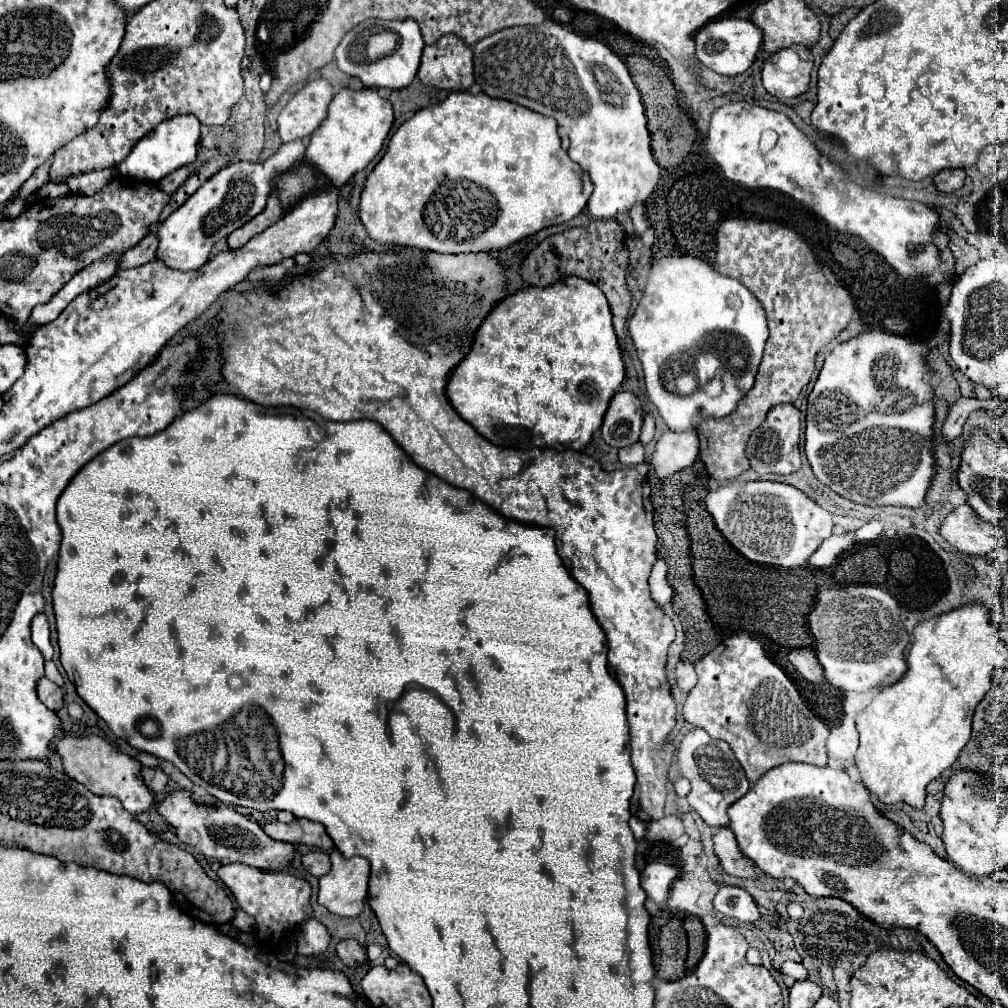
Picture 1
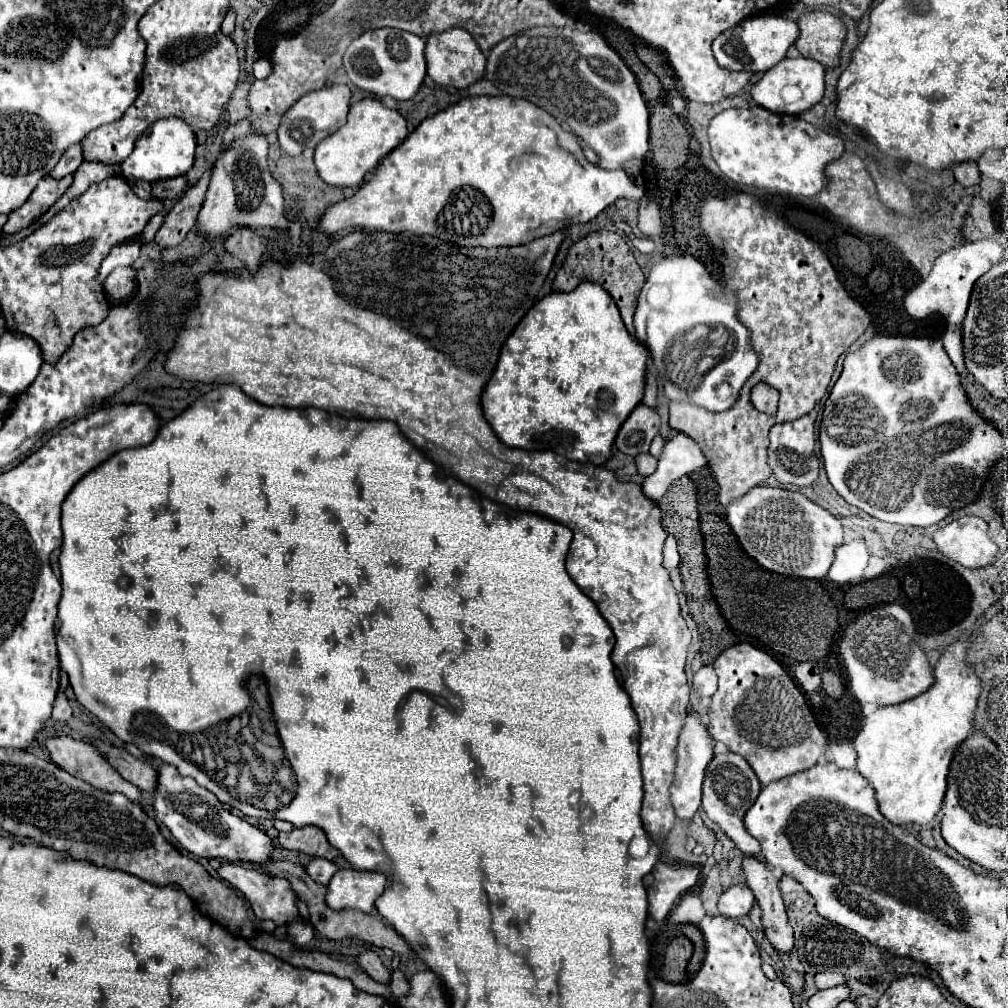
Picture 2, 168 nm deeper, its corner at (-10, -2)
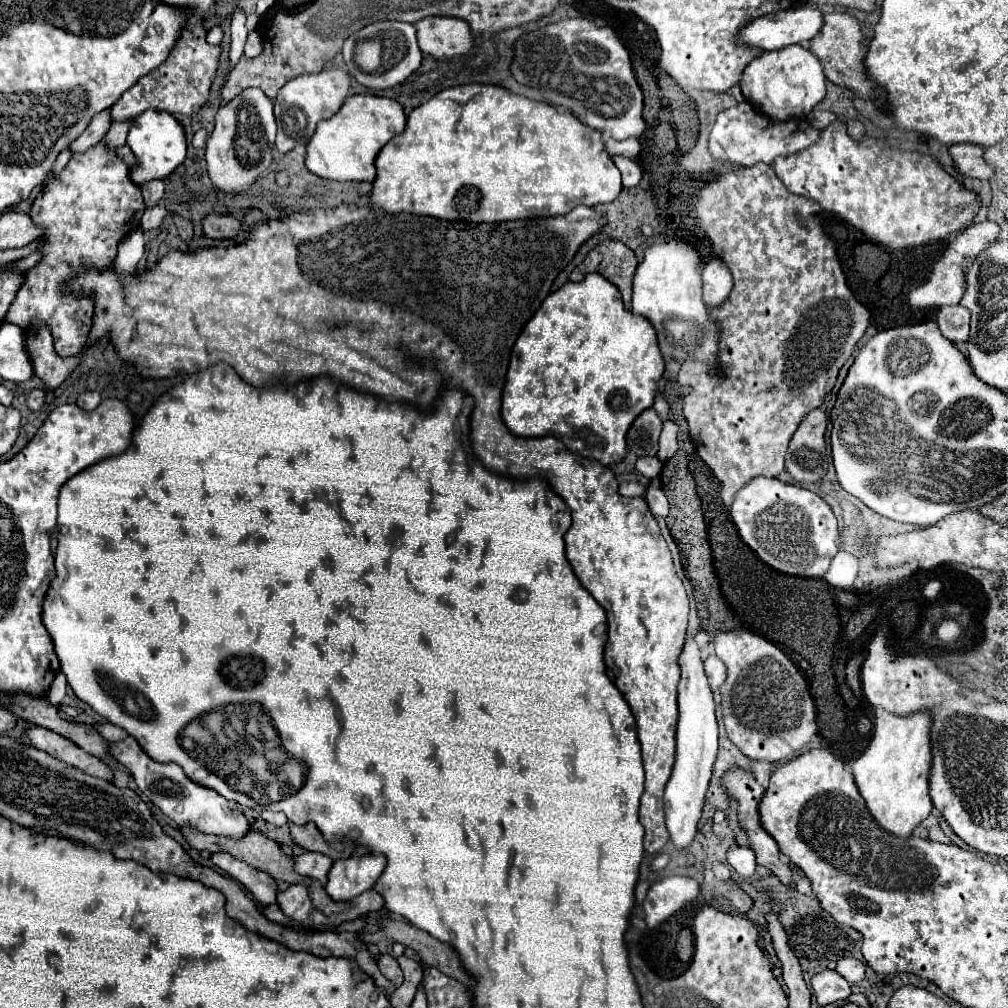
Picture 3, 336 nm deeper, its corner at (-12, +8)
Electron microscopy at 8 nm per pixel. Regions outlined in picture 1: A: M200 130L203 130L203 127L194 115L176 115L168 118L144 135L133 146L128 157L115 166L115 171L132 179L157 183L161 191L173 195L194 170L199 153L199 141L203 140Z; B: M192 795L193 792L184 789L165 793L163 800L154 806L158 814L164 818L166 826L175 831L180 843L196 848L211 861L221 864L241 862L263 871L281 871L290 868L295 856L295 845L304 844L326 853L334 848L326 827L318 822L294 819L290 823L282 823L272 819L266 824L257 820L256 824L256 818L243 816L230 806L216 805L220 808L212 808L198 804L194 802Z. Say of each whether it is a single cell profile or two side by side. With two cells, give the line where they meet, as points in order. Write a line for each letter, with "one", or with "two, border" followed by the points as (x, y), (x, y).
A: two, border (193, 166), (189, 164), (178, 167), (157, 183)
B: two, border (262, 824), (263, 830), (274, 839), (294, 845)

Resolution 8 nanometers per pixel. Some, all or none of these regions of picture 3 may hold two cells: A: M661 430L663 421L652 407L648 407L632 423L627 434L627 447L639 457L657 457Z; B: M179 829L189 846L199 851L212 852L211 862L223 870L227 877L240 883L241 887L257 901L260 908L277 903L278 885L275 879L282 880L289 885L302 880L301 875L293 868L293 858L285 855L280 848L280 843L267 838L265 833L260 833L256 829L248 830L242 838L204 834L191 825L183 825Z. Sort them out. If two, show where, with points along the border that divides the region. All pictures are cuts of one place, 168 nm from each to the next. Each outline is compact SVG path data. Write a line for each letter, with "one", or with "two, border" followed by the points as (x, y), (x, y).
A: one
B: two, border (213, 853), (227, 852), (267, 872), (274, 879)

